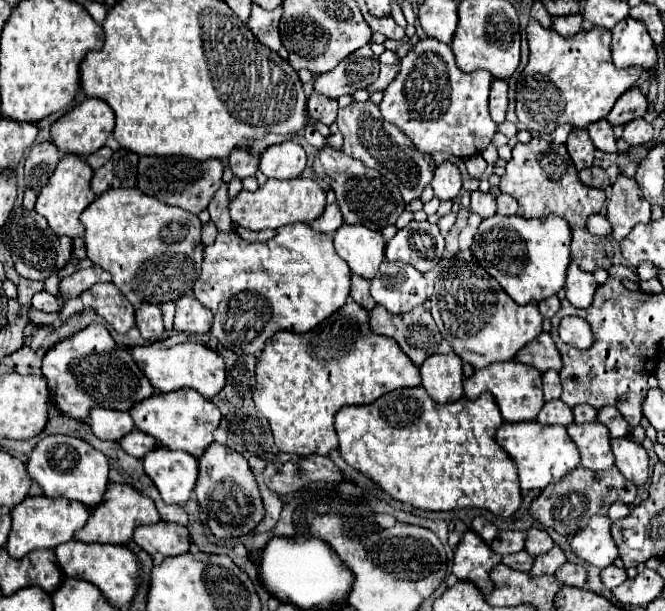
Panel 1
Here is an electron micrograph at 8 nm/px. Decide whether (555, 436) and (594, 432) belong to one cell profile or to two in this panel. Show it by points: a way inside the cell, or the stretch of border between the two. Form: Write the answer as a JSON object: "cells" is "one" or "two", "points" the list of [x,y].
{"cells":"two","points":[[567,428],[568,435],[570,436],[570,439],[572,439],[573,444],[576,444],[577,452],[579,452],[580,454],[581,466]]}

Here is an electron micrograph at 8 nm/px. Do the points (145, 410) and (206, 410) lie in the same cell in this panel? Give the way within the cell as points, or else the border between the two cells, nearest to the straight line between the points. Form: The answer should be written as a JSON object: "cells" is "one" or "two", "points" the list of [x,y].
{"cells":"one","points":[[182,407],[207,413]]}

